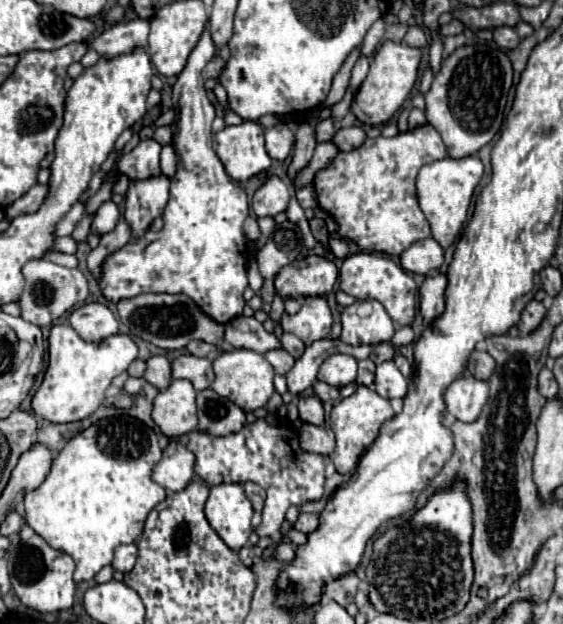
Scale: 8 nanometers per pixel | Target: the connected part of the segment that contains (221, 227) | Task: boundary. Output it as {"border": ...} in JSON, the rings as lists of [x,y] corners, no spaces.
{"border":[[[205,31],[173,85],[173,109],[177,119],[171,129],[173,149],[177,153],[177,175],[171,179],[169,203],[163,213],[165,225],[157,233],[147,231],[141,239],[129,241],[123,249],[107,257],[99,287],[113,303],[141,293],[183,293],[209,317],[227,323],[241,315],[245,305],[247,241],[243,237],[243,221],[249,213],[249,205],[245,191],[225,173],[211,145],[215,107],[207,97],[201,69],[215,53],[217,49],[211,35]]]}

